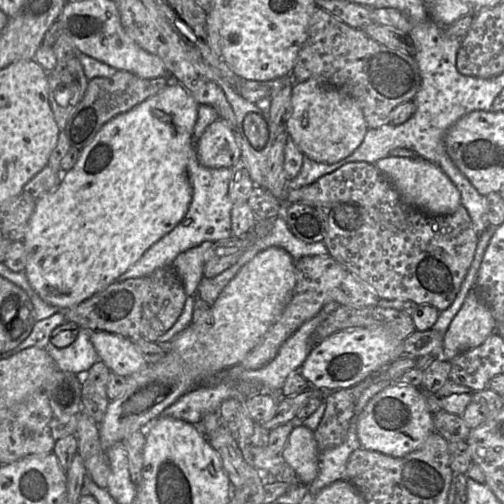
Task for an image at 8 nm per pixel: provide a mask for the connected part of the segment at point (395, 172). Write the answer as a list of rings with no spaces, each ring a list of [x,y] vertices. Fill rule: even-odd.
[[[387,156],[375,165],[390,180],[407,205],[427,215],[451,214],[461,206],[457,187],[440,167],[424,158]]]

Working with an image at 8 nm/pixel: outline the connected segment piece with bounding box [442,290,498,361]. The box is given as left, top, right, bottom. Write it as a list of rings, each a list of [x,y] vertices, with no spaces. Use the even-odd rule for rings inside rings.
[[[473,290],[444,334],[443,357],[450,361],[457,355],[480,346],[497,330],[491,309]]]

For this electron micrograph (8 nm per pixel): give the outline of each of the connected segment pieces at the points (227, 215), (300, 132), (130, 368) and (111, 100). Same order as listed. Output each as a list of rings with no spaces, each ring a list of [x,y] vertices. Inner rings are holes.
[[[199,105],[192,134],[191,156],[187,165],[192,186],[192,198],[185,216],[169,233],[150,246],[139,260],[121,274],[115,282],[149,276],[159,268],[170,266],[178,254],[196,247],[202,242],[216,242],[231,237],[231,210],[233,203],[229,198],[228,188],[232,168],[205,167],[200,164],[195,151],[195,144],[204,130],[217,119],[219,119],[219,115],[214,108],[209,105]]]
[[[309,78],[304,82],[295,83],[291,104],[292,113],[286,122],[286,132],[305,156],[317,162],[334,164],[345,159],[360,146],[369,129],[359,104],[347,93],[321,78]]]
[[[91,331],[90,339],[100,360],[115,374],[130,378],[148,366],[131,339],[105,331]]]
[[[119,70],[110,77],[90,79],[83,98],[71,114],[65,127],[70,146],[81,150],[104,124],[154,96],[167,85],[165,77],[146,79],[125,70]]]

